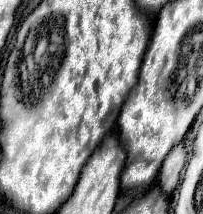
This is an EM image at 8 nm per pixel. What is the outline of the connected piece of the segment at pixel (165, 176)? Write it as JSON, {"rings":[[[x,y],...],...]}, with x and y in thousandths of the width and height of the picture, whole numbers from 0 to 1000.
{"rings":[[[882,668],[842,696],[842,715],[803,752],[803,780],[783,808],[783,874],[803,883],[803,902],[842,911],[862,893],[862,874],[882,864],[882,818],[892,818],[911,752],[921,752],[911,687],[901,687],[901,668]]]}

